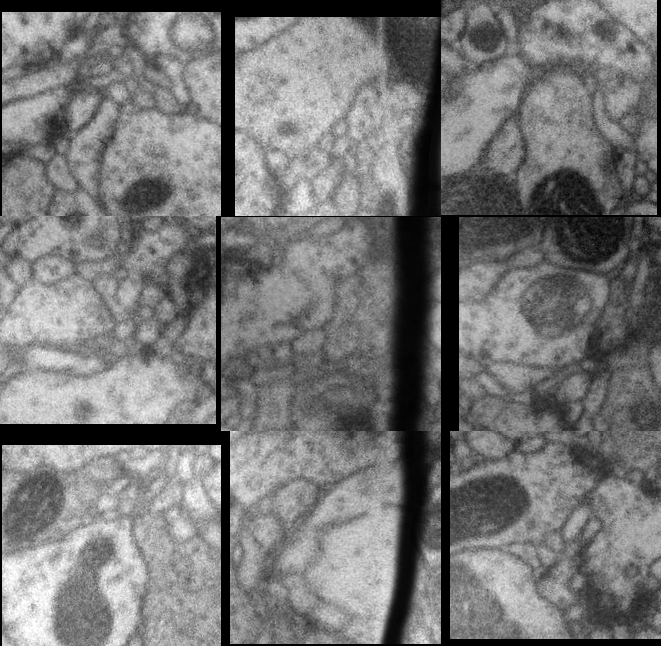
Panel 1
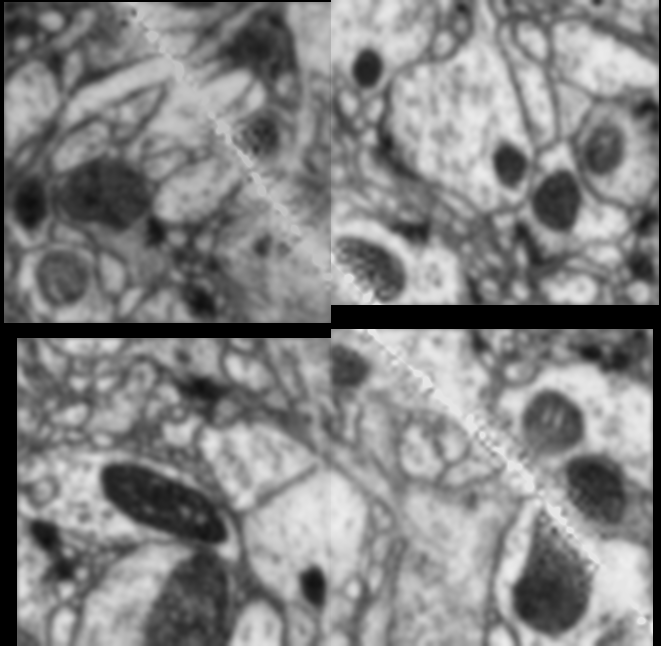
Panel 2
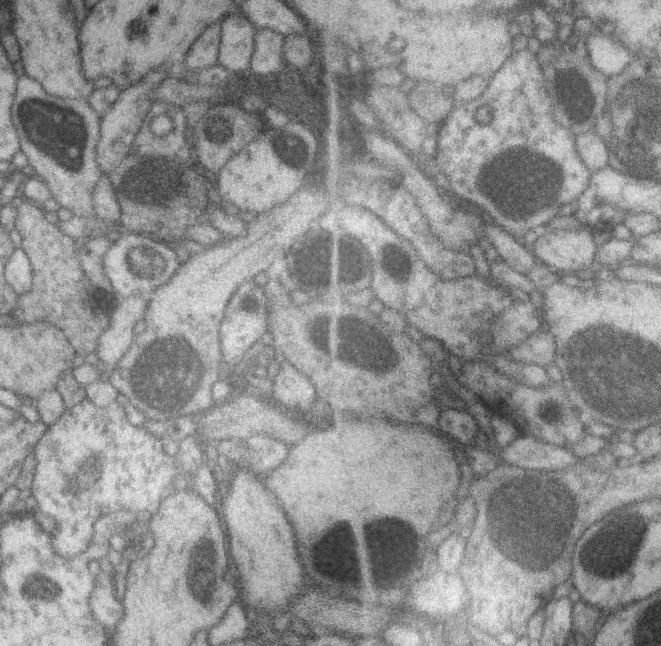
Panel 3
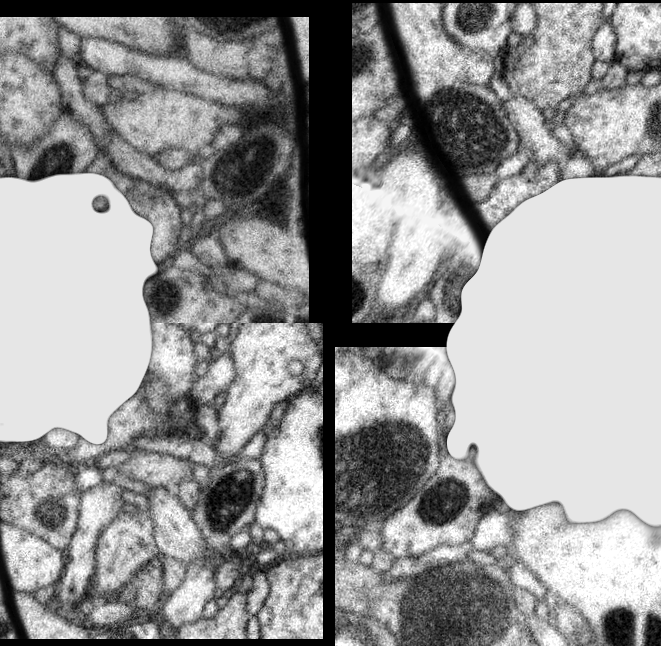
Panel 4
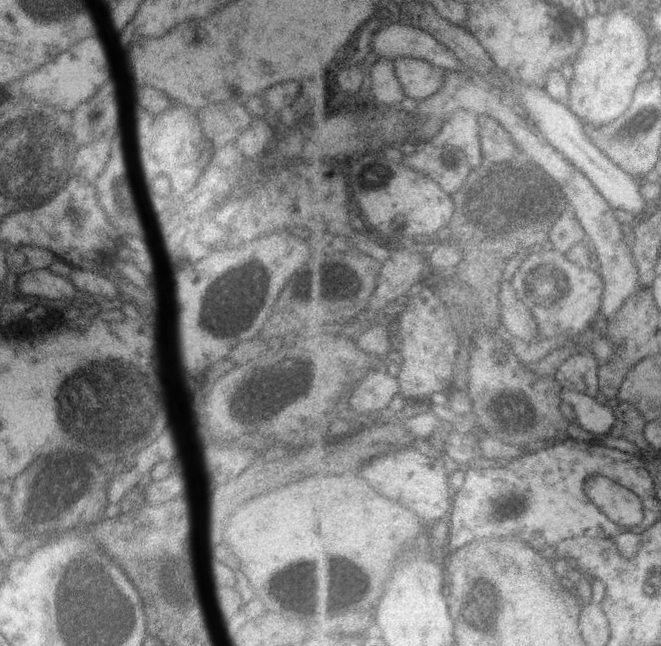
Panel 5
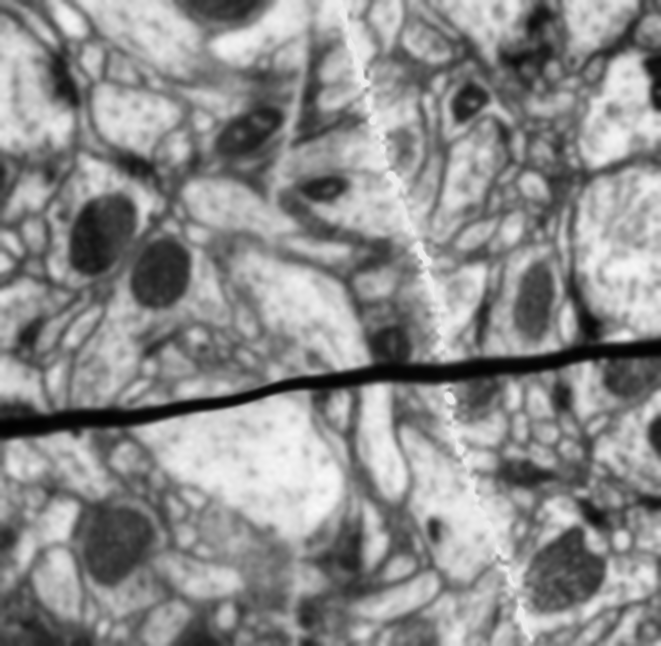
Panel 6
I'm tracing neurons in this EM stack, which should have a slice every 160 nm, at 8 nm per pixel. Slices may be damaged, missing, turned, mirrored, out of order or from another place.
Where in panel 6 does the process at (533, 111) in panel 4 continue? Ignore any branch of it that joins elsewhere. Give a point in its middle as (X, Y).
(541, 408)

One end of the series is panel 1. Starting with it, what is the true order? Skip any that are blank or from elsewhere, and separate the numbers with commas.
1, 2, 5, 3, 4, 6

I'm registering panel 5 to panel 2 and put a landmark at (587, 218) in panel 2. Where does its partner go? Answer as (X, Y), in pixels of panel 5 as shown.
(38, 227)

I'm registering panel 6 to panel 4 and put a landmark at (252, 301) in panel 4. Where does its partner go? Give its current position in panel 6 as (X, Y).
(236, 259)

